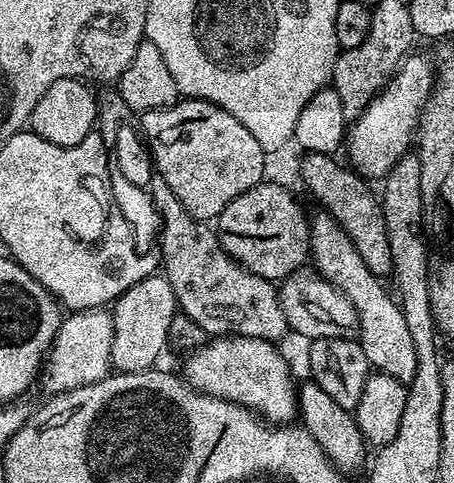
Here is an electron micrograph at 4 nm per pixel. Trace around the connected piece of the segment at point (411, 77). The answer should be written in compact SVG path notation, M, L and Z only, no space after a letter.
M416 53L406 55L385 88L348 124L343 151L349 154L348 166L358 175L369 181L380 180L401 158L410 154L417 124L421 122L421 110L433 88L434 74L432 62Z

